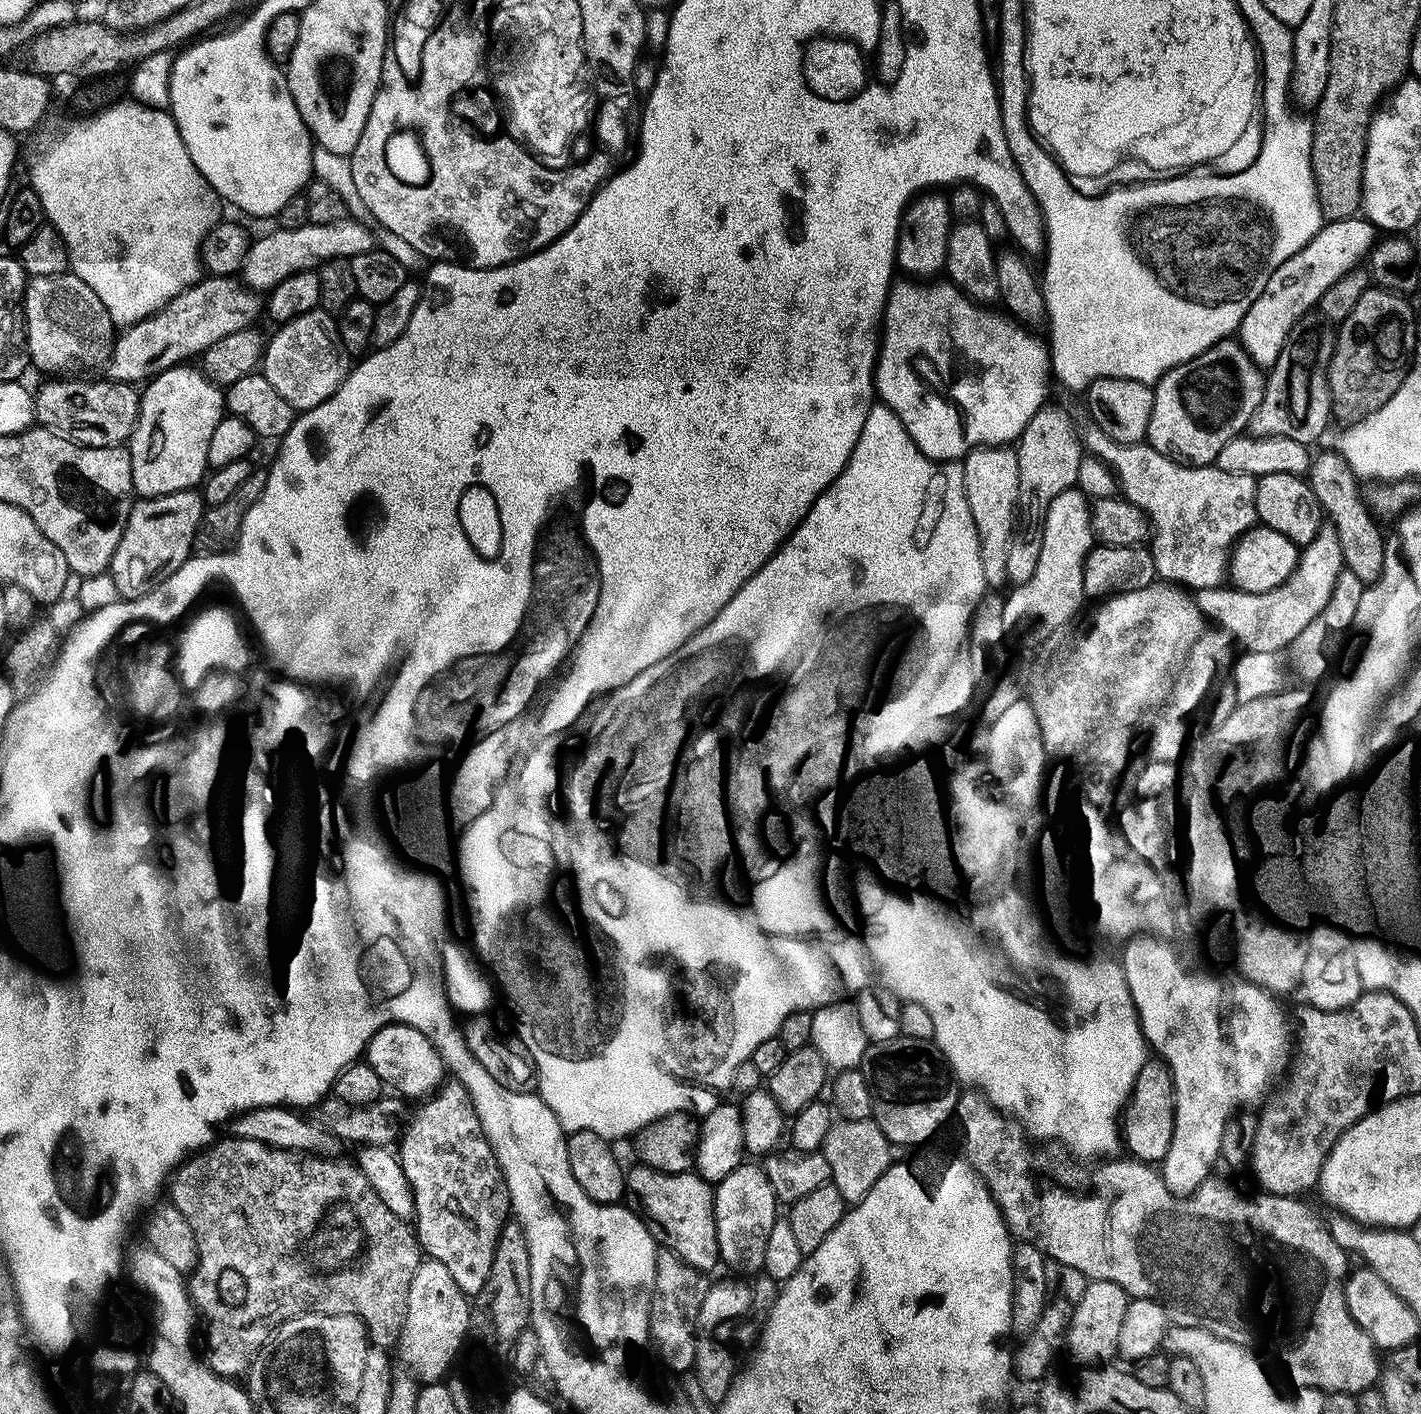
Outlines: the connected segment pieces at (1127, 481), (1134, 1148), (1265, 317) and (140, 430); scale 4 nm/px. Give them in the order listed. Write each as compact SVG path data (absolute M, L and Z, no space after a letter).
M1085 424L1085 428L1081 427L1078 432L1085 453L1110 466L1123 498L1140 508L1154 529L1150 536L1150 547L1157 577L1188 590L1221 587L1228 574L1228 557L1232 554L1232 545L1258 524L1254 506L1257 477L1245 472L1230 474L1215 466L1189 466L1171 455L1154 450L1146 442L1119 444L1097 424Z
M1152 1058L1145 1061L1120 1120L1121 1137L1125 1149L1128 1148L1135 1155L1133 1157L1143 1163L1162 1162L1169 1149L1170 1138L1173 1137L1174 1112L1175 1096L1167 1069L1162 1067L1159 1059Z
M1359 215L1345 220L1330 220L1310 243L1298 250L1298 254L1286 258L1286 262L1282 262L1282 266L1270 274L1262 294L1258 294L1238 329L1240 343L1261 370L1271 369L1292 327L1317 307L1323 294L1334 282L1355 269L1371 253L1377 239L1376 225Z
M177 366L175 368L167 368L165 372L160 372L158 375L153 376L150 383L145 388L148 389L143 389L143 391L140 392L140 416L136 419L136 425L132 431L131 438L126 441L126 447L130 454L130 466L132 467L133 493L135 493L137 497L147 498L149 496L165 496L166 494L186 492L195 489L197 485L205 479L206 473L209 471L206 450L210 447L210 437L214 435L214 426L218 426L218 422L224 419L226 415L226 409L224 407L224 392L219 384L215 384L213 380L209 380L208 377L200 371L199 367L196 366Z

